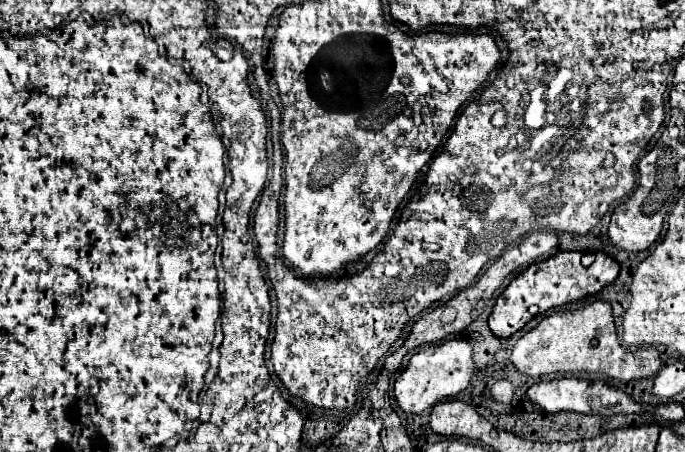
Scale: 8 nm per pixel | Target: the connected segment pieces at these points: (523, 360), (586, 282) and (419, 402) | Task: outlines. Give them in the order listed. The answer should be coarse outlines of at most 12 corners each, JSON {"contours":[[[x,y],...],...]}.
{"contours":[[[612,306],[558,310],[526,332],[514,366],[532,378],[594,372],[622,382],[662,368],[624,350]],[[558,252],[528,266],[498,296],[488,318],[510,338],[536,304],[550,308],[600,292],[620,266],[596,252]],[[456,338],[410,358],[394,384],[404,412],[462,392],[472,346]]]}

